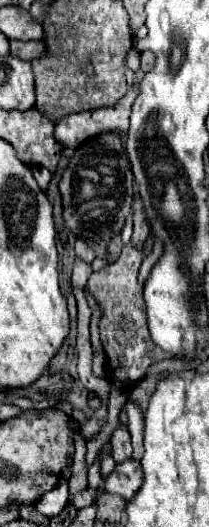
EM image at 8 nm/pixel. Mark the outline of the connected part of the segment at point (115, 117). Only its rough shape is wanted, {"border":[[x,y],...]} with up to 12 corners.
{"border":[[132,86],[114,108],[64,116],[56,122],[56,140],[76,148],[96,132],[126,132]]}

